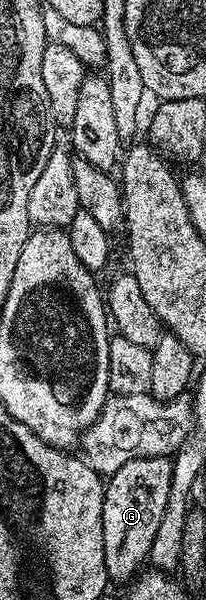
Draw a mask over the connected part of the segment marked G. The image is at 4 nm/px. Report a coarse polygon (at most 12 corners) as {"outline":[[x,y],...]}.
{"outline":[[170,457],[121,464],[103,488],[112,583],[150,557],[169,501]]}

